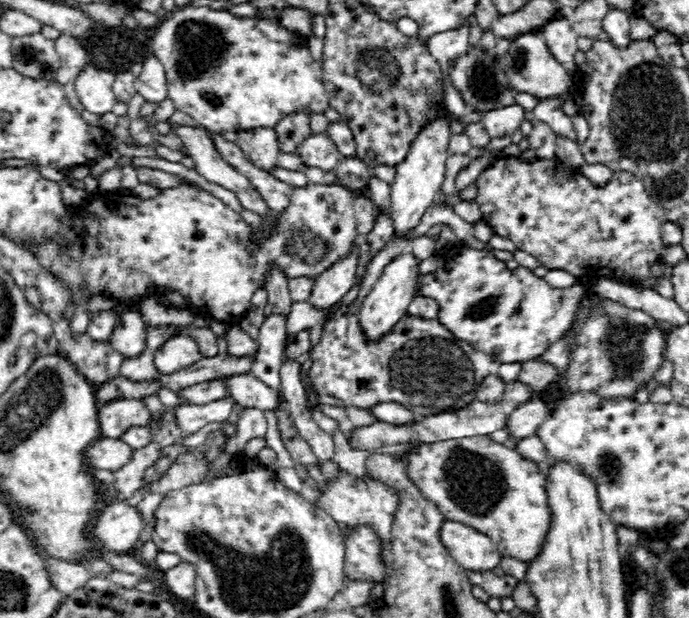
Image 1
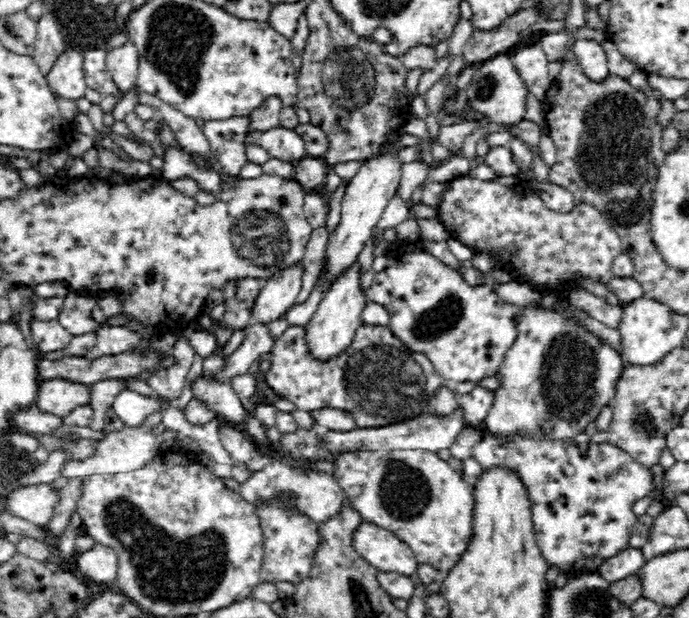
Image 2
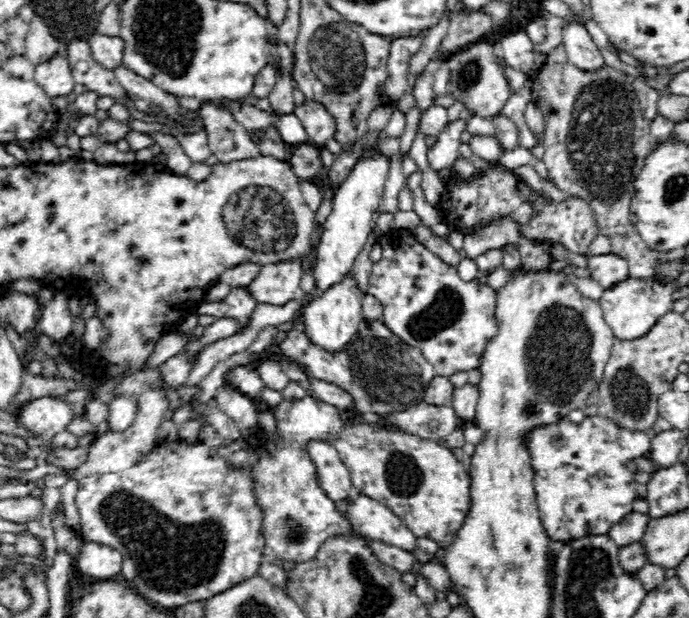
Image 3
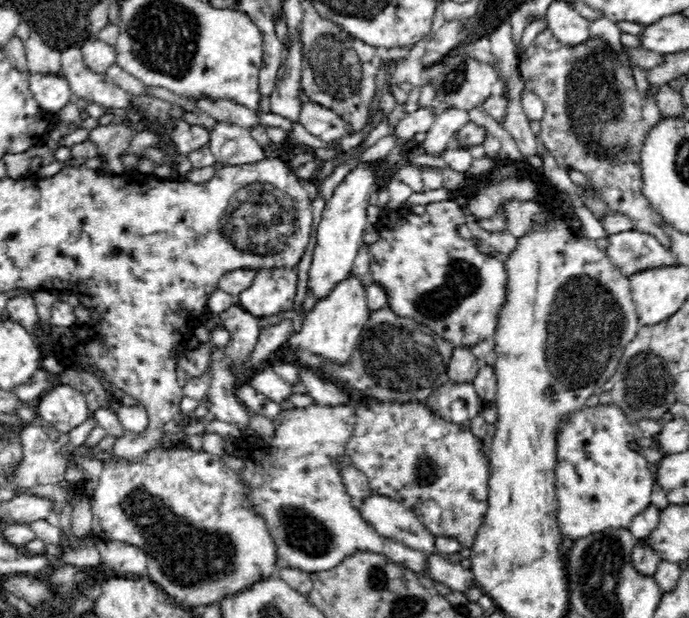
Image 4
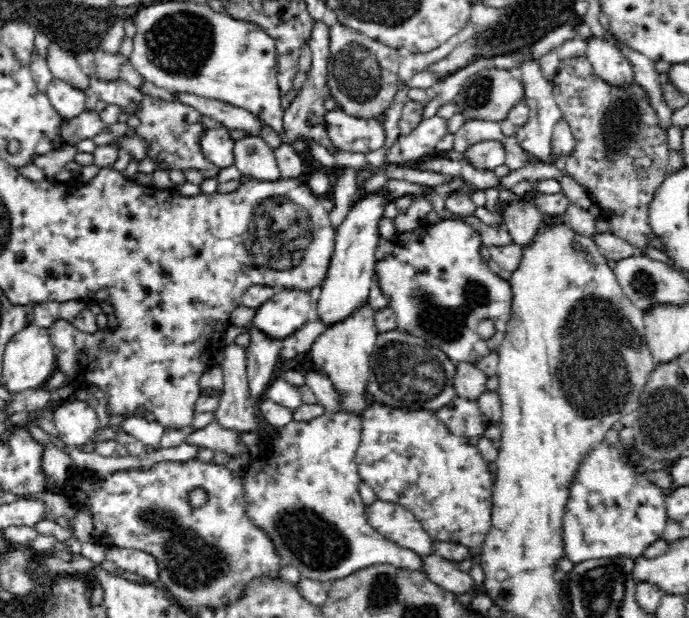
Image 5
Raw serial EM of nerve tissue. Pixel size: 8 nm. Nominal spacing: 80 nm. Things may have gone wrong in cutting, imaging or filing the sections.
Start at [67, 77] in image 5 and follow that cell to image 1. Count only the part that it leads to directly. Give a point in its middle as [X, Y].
[74, 60]

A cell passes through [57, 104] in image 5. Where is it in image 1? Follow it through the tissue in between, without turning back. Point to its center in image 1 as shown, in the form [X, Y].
[93, 86]

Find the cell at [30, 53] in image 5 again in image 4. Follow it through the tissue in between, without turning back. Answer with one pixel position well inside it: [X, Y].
[0, 27]

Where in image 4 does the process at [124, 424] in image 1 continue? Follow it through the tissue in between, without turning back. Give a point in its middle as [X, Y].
[64, 408]

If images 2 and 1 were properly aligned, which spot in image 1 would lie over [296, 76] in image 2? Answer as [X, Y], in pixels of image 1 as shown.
[323, 77]

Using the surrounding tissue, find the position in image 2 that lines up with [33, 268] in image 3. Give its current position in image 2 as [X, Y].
[49, 276]

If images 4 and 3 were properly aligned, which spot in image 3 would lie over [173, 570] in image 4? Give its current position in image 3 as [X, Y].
[149, 570]

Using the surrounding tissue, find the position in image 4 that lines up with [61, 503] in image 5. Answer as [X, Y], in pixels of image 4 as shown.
[51, 498]

